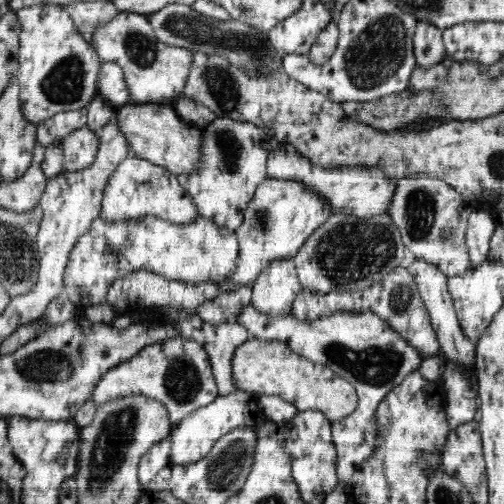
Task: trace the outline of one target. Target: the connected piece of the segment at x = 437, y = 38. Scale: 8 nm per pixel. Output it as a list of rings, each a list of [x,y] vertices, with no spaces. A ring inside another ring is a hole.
[[[417,21],[413,36],[413,53],[417,66],[430,68],[438,62],[446,61],[443,30],[429,22]]]

